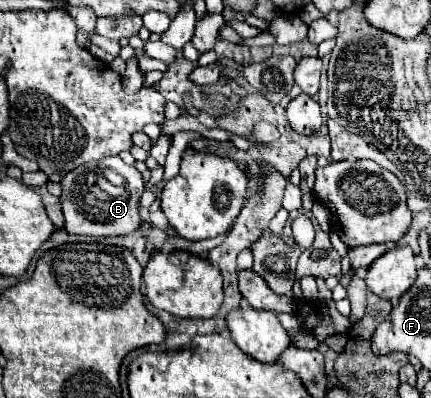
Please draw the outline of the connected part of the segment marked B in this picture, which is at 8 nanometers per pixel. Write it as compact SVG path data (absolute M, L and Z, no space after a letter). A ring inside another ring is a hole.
M109 156L67 172L61 178L61 188L63 192L59 196L59 204L65 216L65 230L73 236L85 236L93 240L103 236L125 236L137 232L143 224L139 216L139 200L145 190L145 182L141 172L135 166L127 166L119 156ZM107 170L109 174L117 174L123 180L117 178L117 184L113 184L105 176Z

